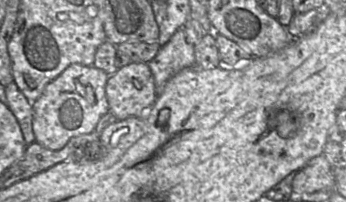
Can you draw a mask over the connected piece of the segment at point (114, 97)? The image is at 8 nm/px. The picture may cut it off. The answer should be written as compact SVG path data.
M131 62L109 75L106 96L117 120L143 115L157 100L155 80L147 63Z

